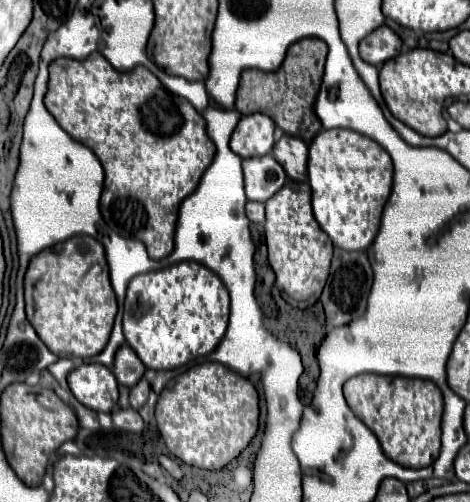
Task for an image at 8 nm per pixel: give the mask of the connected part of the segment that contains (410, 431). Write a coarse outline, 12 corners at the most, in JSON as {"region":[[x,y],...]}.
{"region":[[356,375],[348,407],[404,467],[440,455],[432,381]]}

